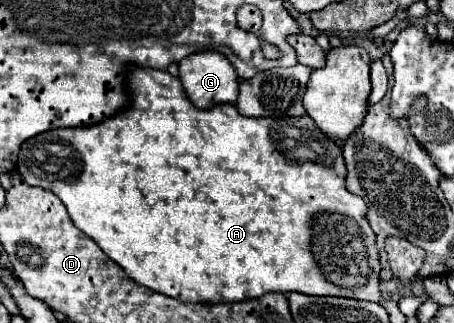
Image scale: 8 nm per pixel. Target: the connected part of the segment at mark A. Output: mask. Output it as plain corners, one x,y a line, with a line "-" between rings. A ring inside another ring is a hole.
129,66
127,68
127,108
105,118
103,122
97,122
93,126
85,126
85,128
55,128
55,130
47,130
47,132
41,132
29,140
25,140
21,144
21,150
19,150
19,162
17,162
17,170
19,174
25,178
27,184
31,186
41,186
41,188
47,188
51,190
55,196
61,198
61,202
65,204
65,208
69,210
69,216
73,220
73,224
85,232
89,238
93,238
99,248
111,258
115,260
131,280
135,282
141,282
141,286
147,286
155,292
161,292
161,294
167,294
171,298
179,298
183,302
237,302
237,300
245,300
245,298
259,298
263,296
265,292
303,292
303,294
313,294
313,296
345,296
345,298
355,298
355,300
369,300
369,302
379,302
383,304
381,300
381,294
379,294
379,256
377,256
377,248
375,248
375,234
369,226
369,222
365,220
365,214
367,214
367,206
365,206
365,200
361,196
355,196
351,194
347,188
345,188
345,162
343,162
343,156
341,156
341,146
337,146
335,142
331,142
329,138
325,138
325,134
321,134
317,130
317,126
313,124
313,120
309,116
301,116
301,118
289,118
289,120
281,120
281,118
245,118
241,114
237,114
237,106
235,104
217,104
217,106
211,106
211,108
195,108
189,98
185,98
185,90
181,86
181,80
171,76
167,70
151,70
151,68
141,68
141,66

